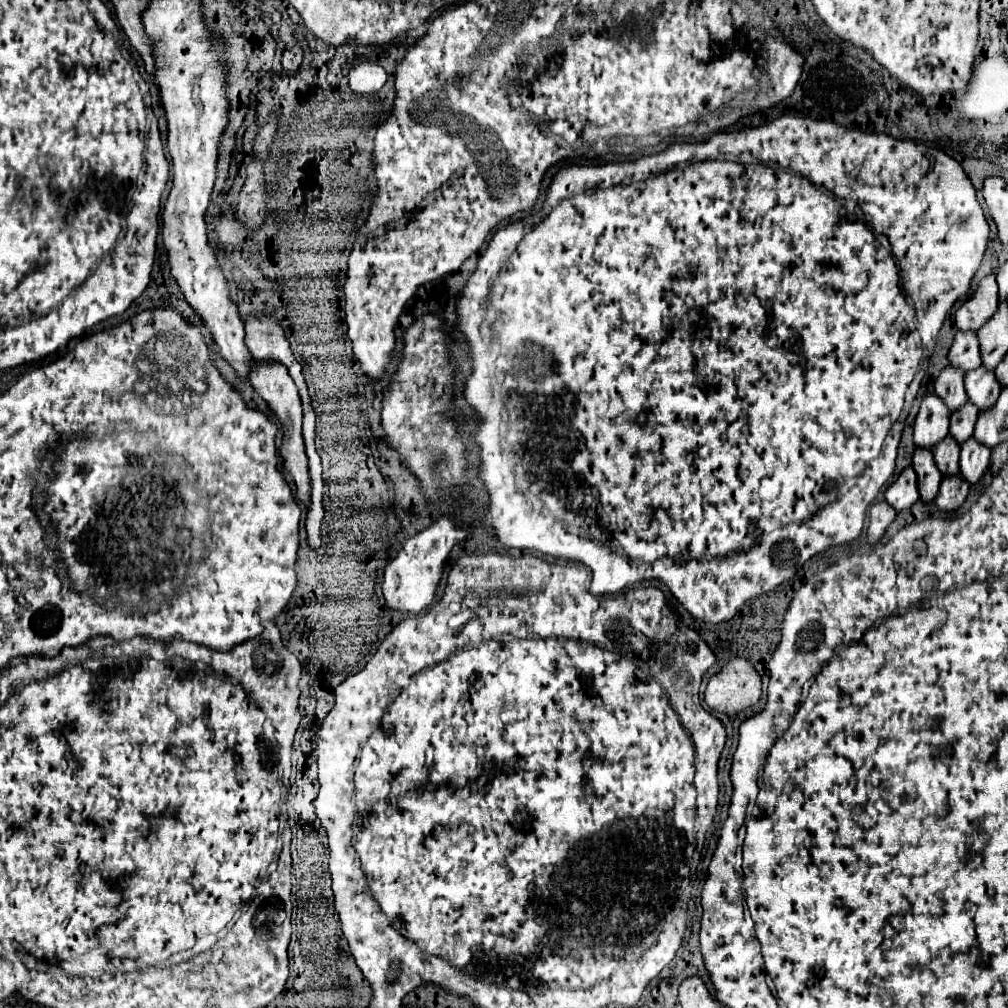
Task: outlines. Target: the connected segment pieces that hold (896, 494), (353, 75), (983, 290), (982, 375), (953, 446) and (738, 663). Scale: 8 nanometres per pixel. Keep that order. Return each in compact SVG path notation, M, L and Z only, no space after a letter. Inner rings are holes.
M907 467L899 479L885 491L885 501L897 511L907 511L919 501L919 491L917 491L917 475L911 467Z
M364 60L355 63L347 74L351 91L357 94L374 94L386 83L388 74L385 69L375 61Z
M989 275L979 283L979 289L969 297L969 301L963 303L955 313L957 329L979 331L997 313L997 307L999 307L997 281L995 275Z
M979 367L977 371L969 371L969 375L965 375L965 391L969 401L979 411L987 411L997 403L1001 385L997 383L991 371L985 371L985 367Z
M949 435L945 443L941 443L937 451L933 451L933 459L945 477L959 475L959 447L957 443L953 443L953 439L949 439Z
M745 659L729 661L707 685L705 703L725 713L737 715L741 709L757 705L761 699L761 677L755 667Z

